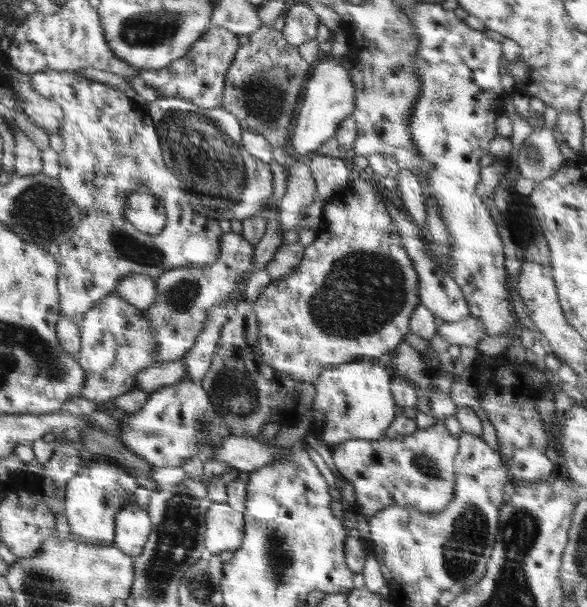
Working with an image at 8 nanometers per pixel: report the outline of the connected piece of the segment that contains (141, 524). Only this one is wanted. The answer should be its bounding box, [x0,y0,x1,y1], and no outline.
[114,499,152,557]

